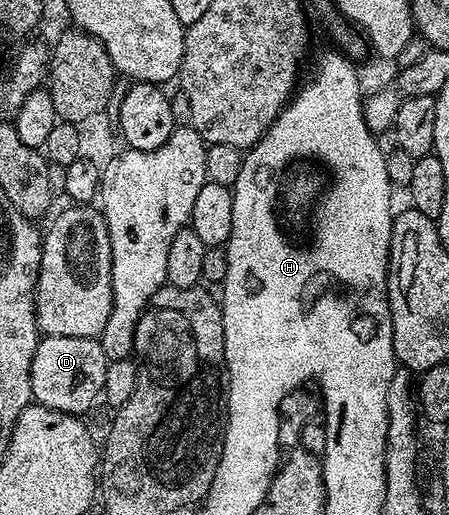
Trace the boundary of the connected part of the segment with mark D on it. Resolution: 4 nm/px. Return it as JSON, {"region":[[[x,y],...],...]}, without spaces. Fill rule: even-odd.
{"region":[[[43,336],[31,363],[31,391],[35,402],[67,415],[87,416],[87,411],[104,394],[106,369],[110,360],[99,338]]]}

